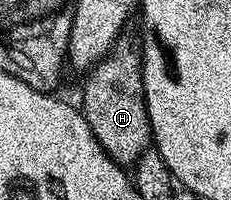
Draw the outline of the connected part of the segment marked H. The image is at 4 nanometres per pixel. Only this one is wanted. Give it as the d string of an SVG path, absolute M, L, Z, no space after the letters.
M129 33L122 34L101 60L84 76L85 88L81 91L79 110L84 115L87 125L91 125L91 133L103 145L105 152L116 163L122 165L136 164L144 151L150 150L153 130L147 117L147 105L143 93L143 73L141 72L141 44L136 38L132 39Z

